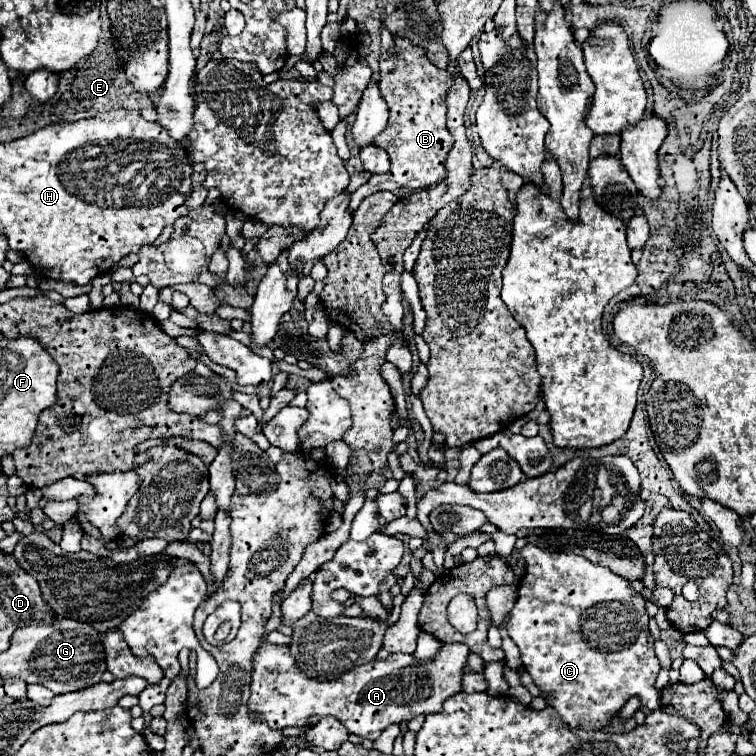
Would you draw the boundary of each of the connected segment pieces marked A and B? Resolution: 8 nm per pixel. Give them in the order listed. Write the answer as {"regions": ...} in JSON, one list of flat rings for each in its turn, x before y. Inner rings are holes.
{"regions":[[[262,642,252,668,250,712,262,714,270,728,316,724,324,716,338,718,348,732,376,740,388,724,400,724,418,714,440,712,442,702,462,690,462,668,468,648,464,644,442,644,432,660,416,660,412,654,390,654,386,660,372,660,346,672,334,682,306,678,290,656,288,646]],[[394,38,394,40,396,40,396,48,398,48,396,54,382,52,382,56,380,56,380,92,382,92,384,102,388,104,390,118,388,118,388,126,384,128,384,132,372,143,372,145,388,150,392,166,386,174,372,176,366,184,362,184,351,194,350,202,348,202,350,212,354,212,368,194,374,194,378,190,390,190,398,198,404,198,420,188,436,186,444,178,444,160,446,160,448,148,452,146,452,136,448,134,448,128,446,128,444,92,448,92,448,84,450,84,452,76,448,70,440,70,434,64,430,64,430,60,426,58,426,52,418,46,412,46,410,40,404,40,404,38]]]}

